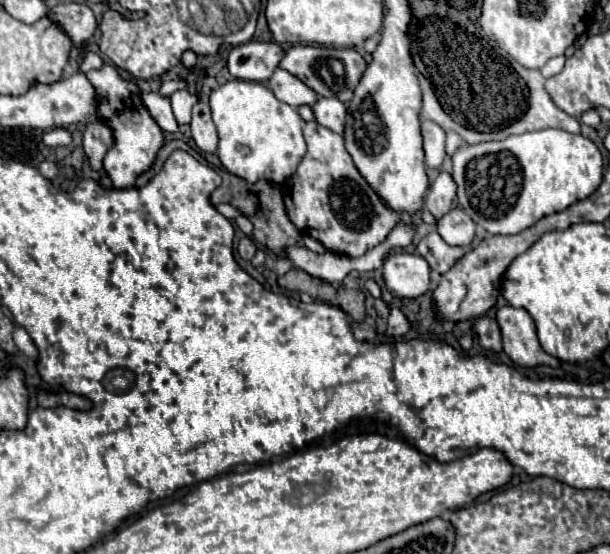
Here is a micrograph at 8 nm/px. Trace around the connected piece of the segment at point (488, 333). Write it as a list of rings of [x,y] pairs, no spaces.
[[[478,318],[474,324],[474,334],[478,336],[482,348],[492,350],[492,352],[500,352],[502,350],[502,334],[500,334],[500,326],[496,318]]]

